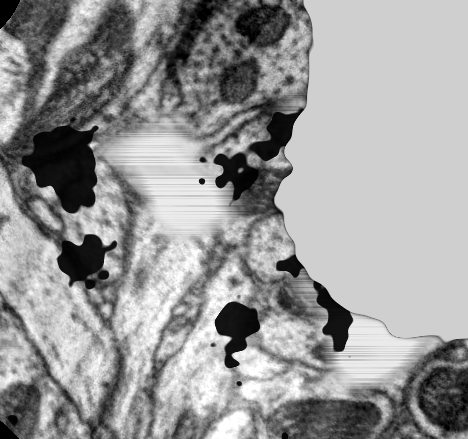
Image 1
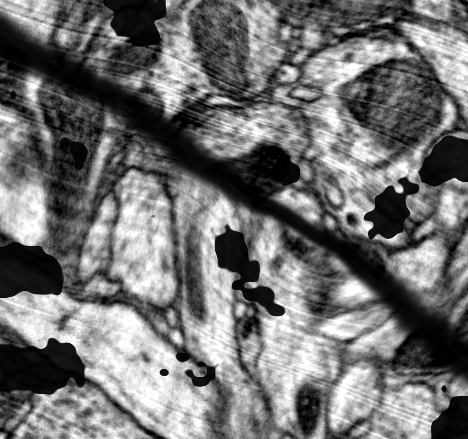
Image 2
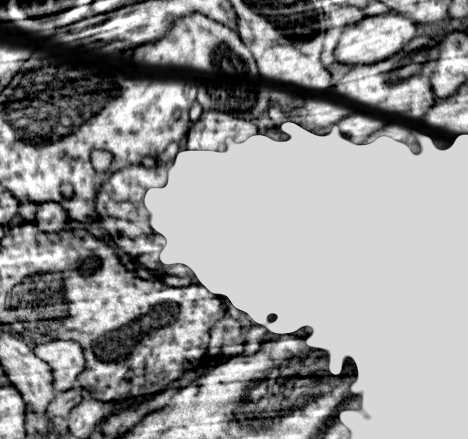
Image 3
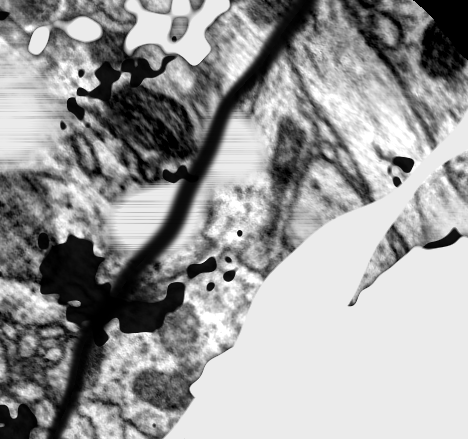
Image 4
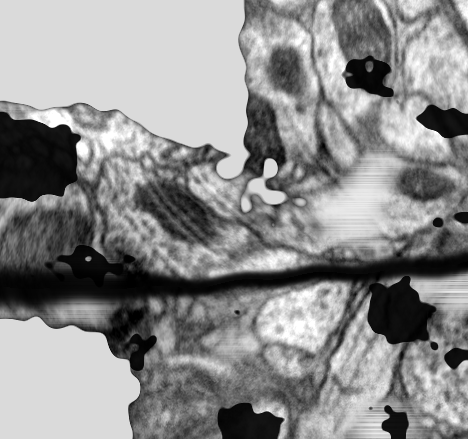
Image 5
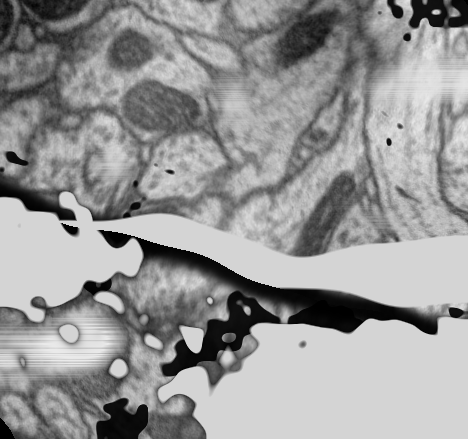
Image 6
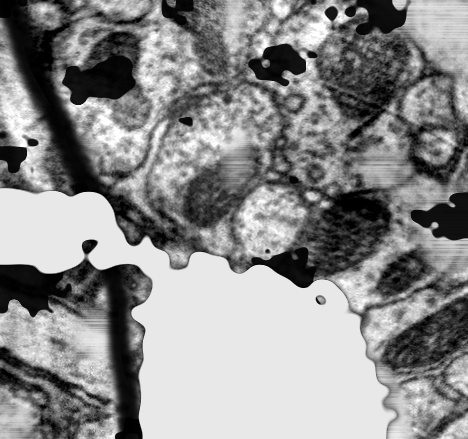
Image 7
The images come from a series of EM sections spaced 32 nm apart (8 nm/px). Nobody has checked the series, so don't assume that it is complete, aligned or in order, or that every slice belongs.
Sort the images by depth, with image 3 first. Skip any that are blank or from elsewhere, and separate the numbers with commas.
3, 7, 1, 2, 4, 5, 6

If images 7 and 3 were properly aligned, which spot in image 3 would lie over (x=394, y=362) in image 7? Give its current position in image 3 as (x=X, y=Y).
(x=316, y=29)

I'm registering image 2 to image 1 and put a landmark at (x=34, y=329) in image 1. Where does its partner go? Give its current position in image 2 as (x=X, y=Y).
(x=112, y=390)

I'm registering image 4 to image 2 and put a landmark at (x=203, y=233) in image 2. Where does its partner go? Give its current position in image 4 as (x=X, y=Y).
(x=267, y=173)

